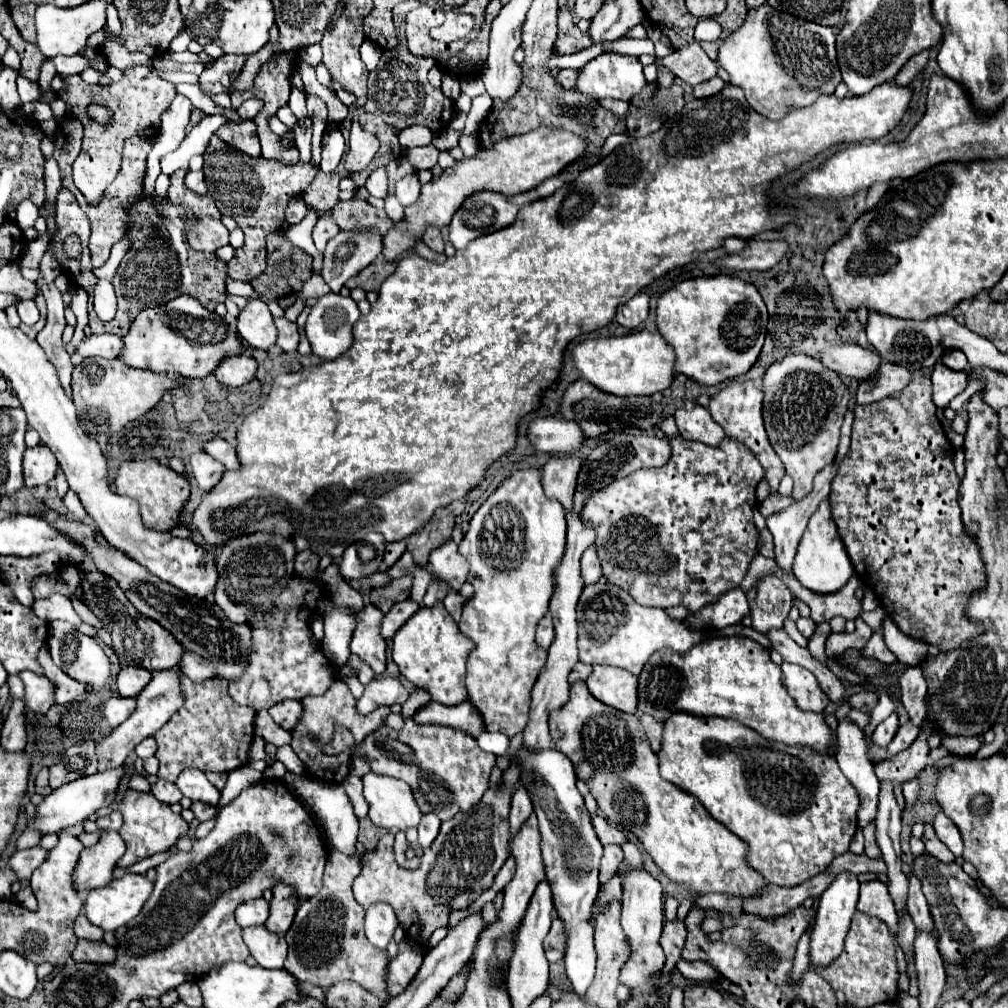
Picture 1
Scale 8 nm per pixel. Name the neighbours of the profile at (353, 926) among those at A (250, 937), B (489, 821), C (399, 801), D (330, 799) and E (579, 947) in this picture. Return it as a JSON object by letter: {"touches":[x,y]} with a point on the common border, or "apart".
{"A":{"touches":[287,950]},"B":{"touches":[353,882]},"C":"apart","D":{"touches":[342,852]},"E":"apart"}

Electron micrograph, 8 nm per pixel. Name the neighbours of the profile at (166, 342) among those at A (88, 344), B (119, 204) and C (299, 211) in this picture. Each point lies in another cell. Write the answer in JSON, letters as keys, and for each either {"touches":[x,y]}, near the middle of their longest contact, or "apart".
{"A":{"touches":[121,348]},"B":"apart","C":"apart"}

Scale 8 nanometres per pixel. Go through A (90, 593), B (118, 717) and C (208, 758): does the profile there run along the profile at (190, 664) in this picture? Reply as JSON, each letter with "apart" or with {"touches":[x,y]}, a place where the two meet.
{"A":{"touches":[180,657]},"B":"apart","C":{"touches":[196,681]}}

